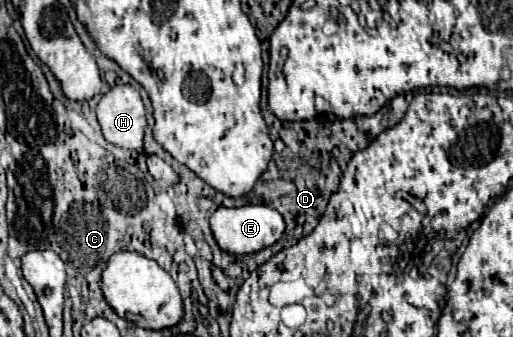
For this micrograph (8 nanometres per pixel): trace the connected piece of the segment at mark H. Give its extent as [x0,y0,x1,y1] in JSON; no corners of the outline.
[96,85,146,151]

